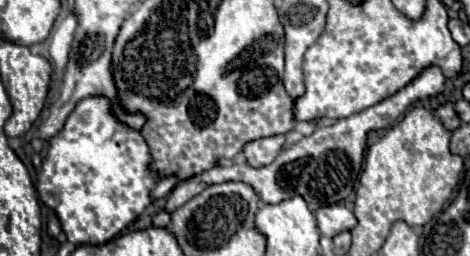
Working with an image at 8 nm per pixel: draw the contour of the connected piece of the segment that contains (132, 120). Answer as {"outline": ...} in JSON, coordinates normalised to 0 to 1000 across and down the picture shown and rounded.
{"outline":[[[243,422],[238,445],[255,469],[255,484],[264,484],[264,492],[272,492],[281,508],[298,508],[306,492],[306,477],[311,477],[311,461],[302,445],[272,445],[272,438],[264,438],[264,422]]]}

